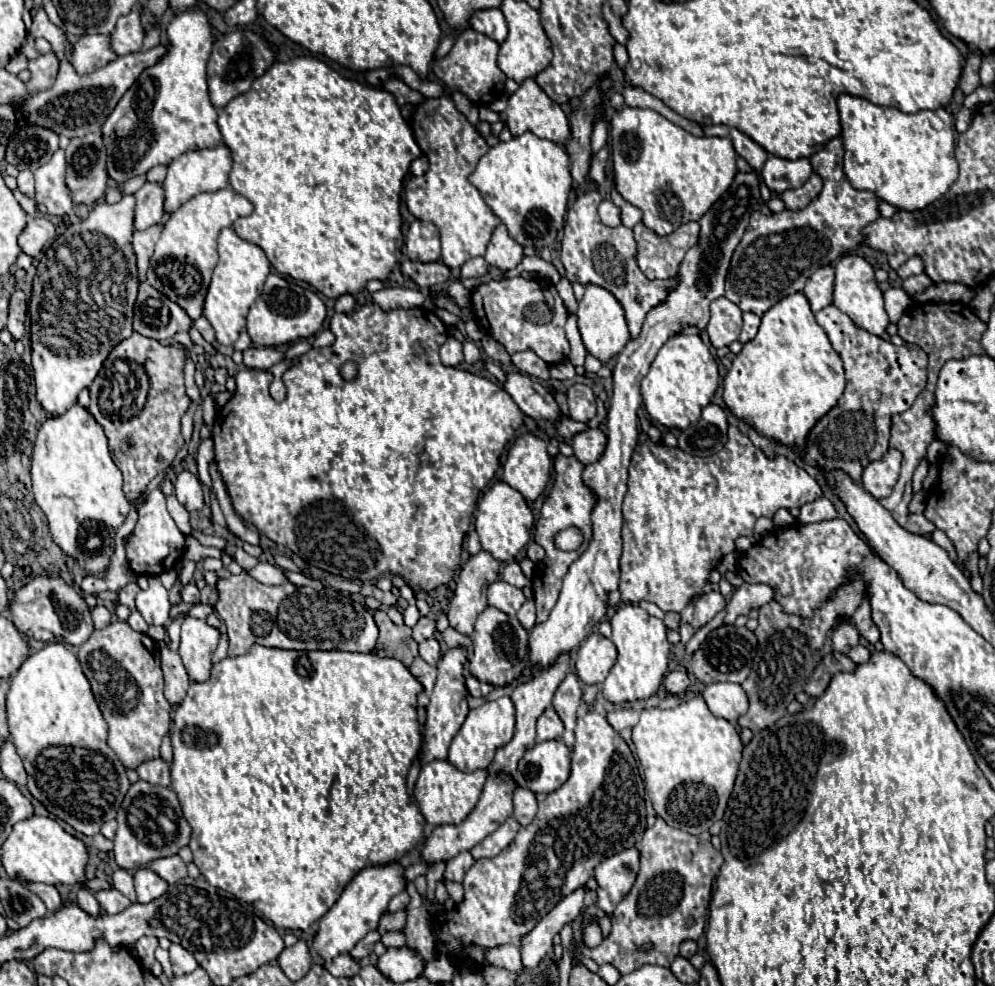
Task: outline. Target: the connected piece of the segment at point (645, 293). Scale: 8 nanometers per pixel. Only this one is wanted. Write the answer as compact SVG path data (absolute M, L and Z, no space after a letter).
M592 188L584 196L576 198L572 208L568 210L566 224L564 224L564 236L560 242L562 264L566 270L566 278L570 282L576 280L580 284L598 284L610 290L626 312L630 336L638 336L642 330L646 312L666 298L668 290L676 284L676 280L670 278L662 282L656 282L656 280L652 282L640 272L636 264L636 242L634 242L632 230L626 226L620 226L620 228L604 226L596 212L602 200L604 200L602 194L596 188Z

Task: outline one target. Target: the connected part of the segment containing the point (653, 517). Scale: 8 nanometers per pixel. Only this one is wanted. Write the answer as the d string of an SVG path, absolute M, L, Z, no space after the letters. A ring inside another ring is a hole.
M738 426L728 428L726 448L718 454L700 458L670 448L650 438L634 448L628 492L624 498L624 552L620 558L620 596L624 604L638 604L642 600L658 604L664 612L682 612L682 608L700 592L716 590L718 586L708 582L708 574L720 564L720 560L734 552L734 540L740 534L752 536L754 524L760 516L772 518L780 508L802 508L822 496L818 482L786 456L768 458L758 446L754 446Z

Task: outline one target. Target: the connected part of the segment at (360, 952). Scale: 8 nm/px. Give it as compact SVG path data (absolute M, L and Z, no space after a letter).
M374 930L374 932L368 932L368 934L350 950L350 956L352 956L354 960L366 958L366 956L372 952L372 948L374 948L376 942L380 942L380 934L378 934L376 930Z

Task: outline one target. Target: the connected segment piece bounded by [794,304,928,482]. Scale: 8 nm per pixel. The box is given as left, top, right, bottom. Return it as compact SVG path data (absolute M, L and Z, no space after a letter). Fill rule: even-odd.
M834 304L820 310L816 314L816 322L826 330L832 348L840 354L842 362L860 362L860 368L848 368L848 382L852 388L842 394L838 404L824 418L816 422L806 438L806 444L802 448L794 448L794 452L812 468L824 472L842 470L854 482L860 482L862 470L872 460L882 458L888 448L892 416L896 412L908 410L916 396L924 390L928 356L916 344L894 346L880 336L868 334ZM870 390L876 390L876 400L870 398Z

